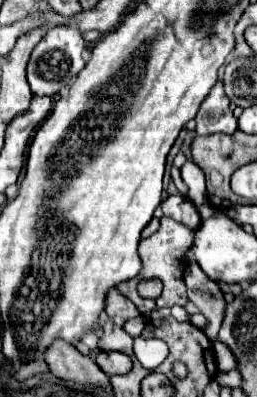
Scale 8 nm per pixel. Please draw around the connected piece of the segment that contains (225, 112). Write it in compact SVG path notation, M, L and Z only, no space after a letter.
M217 80L209 96L203 100L195 116L195 122L197 122L195 132L199 136L209 136L217 132L231 134L237 130L237 118L229 108L229 98L225 96L225 90L223 90L223 80Z

